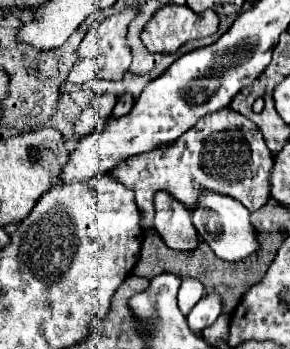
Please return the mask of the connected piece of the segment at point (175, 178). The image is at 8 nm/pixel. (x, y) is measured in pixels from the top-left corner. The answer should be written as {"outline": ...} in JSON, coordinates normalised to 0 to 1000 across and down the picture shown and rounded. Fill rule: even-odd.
{"outline":[[[766,309],[690,338],[676,361],[641,372],[607,407],[559,413],[517,436],[428,458],[407,470],[407,481],[393,481],[386,504],[469,550],[469,585],[490,607],[490,653],[517,659],[531,625],[531,550],[572,544],[607,573],[662,596],[683,567],[683,539],[724,539],[828,573],[862,607],[876,607],[931,567],[938,481],[945,447],[924,430],[890,361],[876,361],[834,327]]]}

